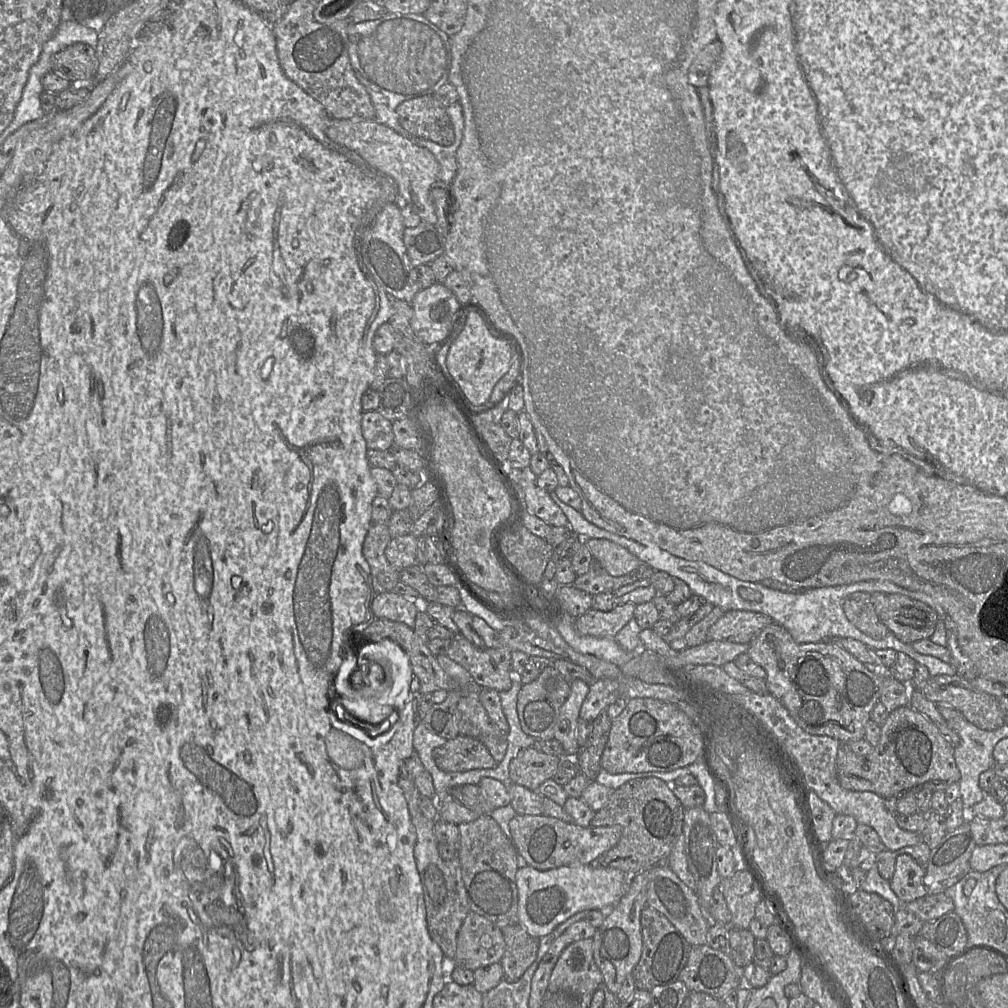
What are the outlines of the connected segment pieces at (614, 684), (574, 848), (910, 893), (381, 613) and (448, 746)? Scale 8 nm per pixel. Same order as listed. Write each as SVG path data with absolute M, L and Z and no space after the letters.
M594 679L580 709L580 719L593 722L618 697L621 695L617 680Z
M516 815L510 821L509 829L517 854L524 858L527 866L537 870L555 869L569 864L596 864L597 859L613 848L622 835L622 827L619 825L581 827L573 822L564 822L545 815Z
M902 854L897 857L895 871L889 882L902 903L911 902L928 894L923 884L925 872L925 868L910 855Z
M393 591L375 594L371 603L375 618L401 622L412 629L420 606L421 603L418 601L403 597Z
M458 735L433 750L437 767L444 772L466 772L476 769L492 769L497 762L479 740Z

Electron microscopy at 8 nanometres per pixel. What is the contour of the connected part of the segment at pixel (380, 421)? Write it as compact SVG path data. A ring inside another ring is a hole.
M363 411L362 433L368 449L393 451L392 422L377 411Z

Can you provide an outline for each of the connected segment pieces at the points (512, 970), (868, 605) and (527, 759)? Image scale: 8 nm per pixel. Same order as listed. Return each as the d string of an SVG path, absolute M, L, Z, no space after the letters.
M520 923L503 928L502 933L505 951L500 963L504 980L516 982L535 961L540 938L531 936Z
M854 592L843 602L843 610L847 619L861 632L873 639L883 639L888 630L901 642L913 644L922 639L929 639L934 633L940 618L937 612L927 604L914 600L903 594L875 592Z
M535 747L520 751L509 764L509 781L530 790L552 779L561 763L560 756L548 755Z

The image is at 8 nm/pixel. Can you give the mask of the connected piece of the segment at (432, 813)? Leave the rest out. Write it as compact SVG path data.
M421 796L416 814L411 817L411 821L417 836L414 858L424 894L427 928L430 937L440 947L445 959L454 959L458 932L470 907L462 880L459 859L444 860L438 852L438 841L434 834L434 825L437 820L438 804L436 799Z

